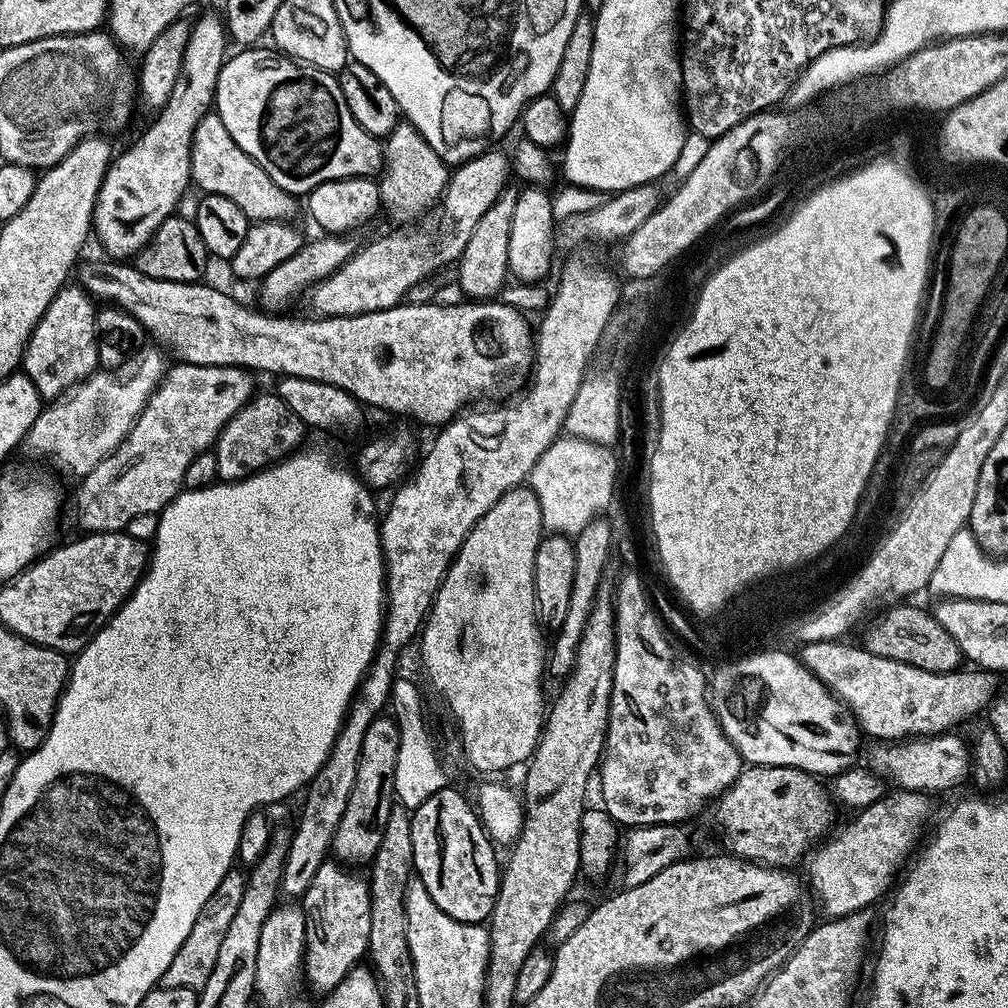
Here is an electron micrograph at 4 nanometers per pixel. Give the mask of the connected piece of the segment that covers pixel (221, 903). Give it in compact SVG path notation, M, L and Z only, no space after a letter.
M239 870L226 873L222 882L218 882L218 888L202 906L186 942L182 942L178 954L174 954L170 966L166 966L159 987L192 987L199 990L206 986L206 978L210 978L210 970L214 970L214 961L218 959L218 950L222 947L222 937L225 936L234 914L238 914L238 906L242 904L245 883L245 873L240 873Z

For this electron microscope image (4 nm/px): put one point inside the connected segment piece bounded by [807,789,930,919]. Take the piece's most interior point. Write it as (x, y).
(850, 872)

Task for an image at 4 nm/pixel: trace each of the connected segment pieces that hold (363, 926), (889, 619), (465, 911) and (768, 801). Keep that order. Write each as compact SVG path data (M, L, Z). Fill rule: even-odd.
M329 858L324 861L322 866L318 866L318 874L314 874L314 882L310 882L310 886L305 890L302 897L302 907L304 909L304 963L302 965L303 975L312 983L312 988L319 994L327 994L333 992L344 979L353 975L356 963L360 959L369 955L370 949L368 943L370 942L370 922L372 921L372 899L370 898L370 890L368 889L368 881L362 875L359 876L359 871L353 870L351 867L345 866L343 863L337 862L335 859Z
M904 602L891 605L879 619L872 619L864 630L861 645L872 654L904 661L932 673L955 671L964 658L957 642L931 611L908 604Z
M454 786L440 789L427 798L410 816L411 852L413 871L417 879L426 886L431 900L443 913L456 921L468 924L485 923L493 910L496 895L500 888L502 864L496 861L495 845L484 830L471 803Z
M773 764L745 767L740 776L721 792L711 805L712 816L724 835L723 847L733 855L757 862L784 862L780 860L794 860L802 852L807 853L813 847L812 840L818 839L820 831L832 820L832 810L828 806L829 797L824 797L824 792L816 780L819 779L813 773L805 772L802 768Z

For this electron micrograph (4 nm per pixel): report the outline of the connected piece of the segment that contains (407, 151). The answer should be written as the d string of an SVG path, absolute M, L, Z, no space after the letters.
M399 121L391 130L382 144L382 171L378 180L380 205L384 210L388 210L395 223L406 224L408 220L416 217L424 210L428 209L434 202L435 204L443 197L443 193L448 185L450 168L439 154L426 142L415 127L409 122Z

